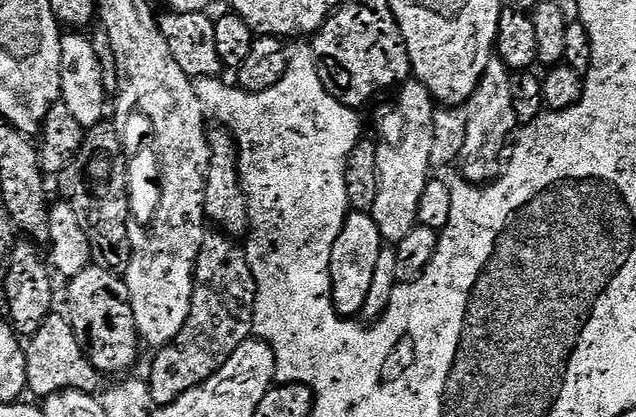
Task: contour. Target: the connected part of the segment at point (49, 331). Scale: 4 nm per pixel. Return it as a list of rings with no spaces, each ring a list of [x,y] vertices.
[[[51,312],[40,324],[39,330],[25,343],[24,349],[28,360],[26,389],[31,395],[34,393],[38,400],[45,400],[50,394],[62,393],[65,390],[78,390],[91,395],[97,391],[99,372],[90,363],[87,347],[75,323],[71,319],[70,322],[66,318],[61,318],[58,312]]]

